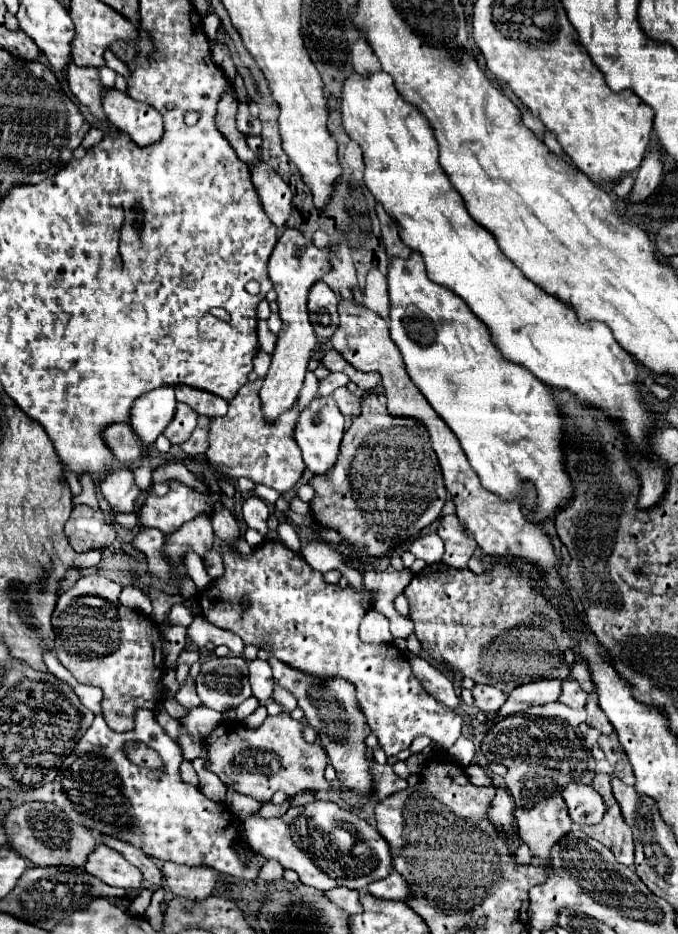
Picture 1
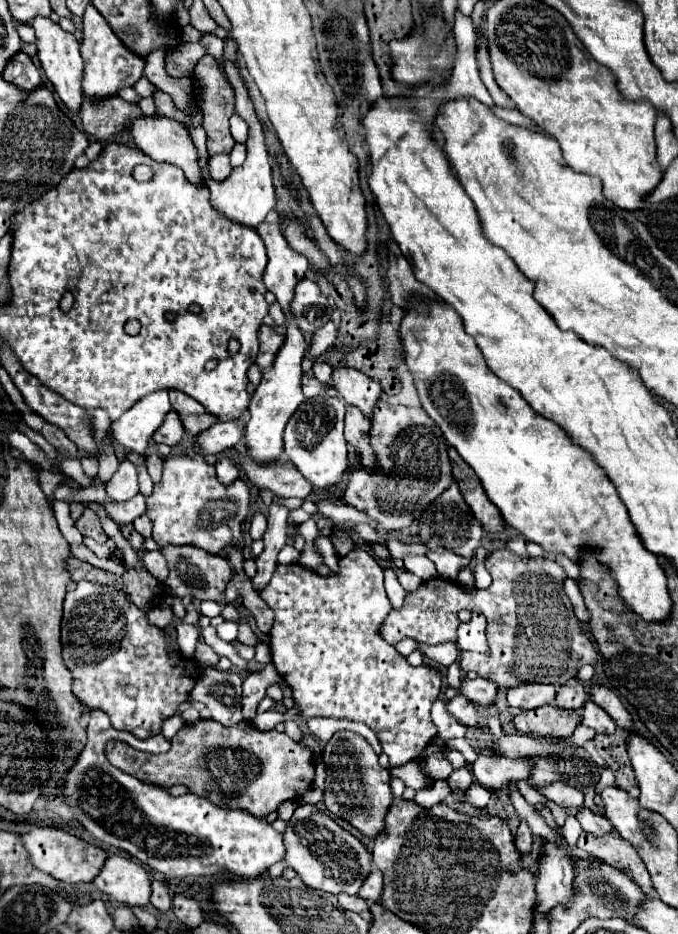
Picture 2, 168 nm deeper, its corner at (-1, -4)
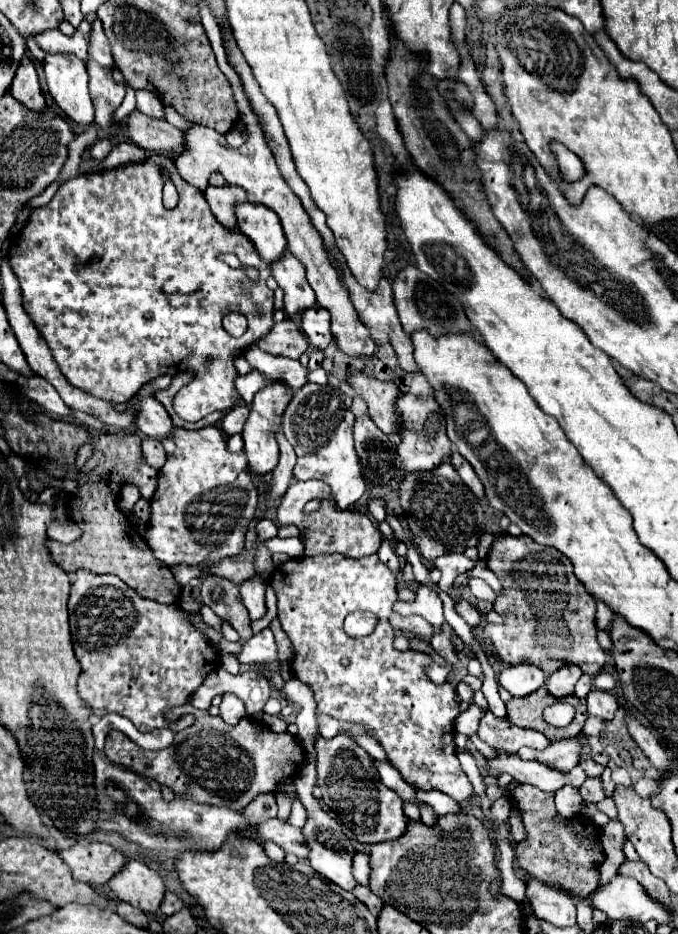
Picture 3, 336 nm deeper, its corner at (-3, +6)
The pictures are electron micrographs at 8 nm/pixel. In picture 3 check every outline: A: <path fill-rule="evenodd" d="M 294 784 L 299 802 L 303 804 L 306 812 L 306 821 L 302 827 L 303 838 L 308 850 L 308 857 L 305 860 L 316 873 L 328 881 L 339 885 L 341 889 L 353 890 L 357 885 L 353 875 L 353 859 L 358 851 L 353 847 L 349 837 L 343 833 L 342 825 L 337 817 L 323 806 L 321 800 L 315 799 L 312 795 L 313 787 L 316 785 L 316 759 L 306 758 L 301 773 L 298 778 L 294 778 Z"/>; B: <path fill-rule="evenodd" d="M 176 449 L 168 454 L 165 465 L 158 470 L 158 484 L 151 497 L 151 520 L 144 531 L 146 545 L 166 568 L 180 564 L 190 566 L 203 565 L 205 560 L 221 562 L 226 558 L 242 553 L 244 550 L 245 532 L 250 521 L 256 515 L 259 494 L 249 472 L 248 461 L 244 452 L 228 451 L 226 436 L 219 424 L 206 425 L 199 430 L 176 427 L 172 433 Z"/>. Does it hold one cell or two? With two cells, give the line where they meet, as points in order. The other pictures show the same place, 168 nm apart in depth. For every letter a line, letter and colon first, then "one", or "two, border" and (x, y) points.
A: one
B: one

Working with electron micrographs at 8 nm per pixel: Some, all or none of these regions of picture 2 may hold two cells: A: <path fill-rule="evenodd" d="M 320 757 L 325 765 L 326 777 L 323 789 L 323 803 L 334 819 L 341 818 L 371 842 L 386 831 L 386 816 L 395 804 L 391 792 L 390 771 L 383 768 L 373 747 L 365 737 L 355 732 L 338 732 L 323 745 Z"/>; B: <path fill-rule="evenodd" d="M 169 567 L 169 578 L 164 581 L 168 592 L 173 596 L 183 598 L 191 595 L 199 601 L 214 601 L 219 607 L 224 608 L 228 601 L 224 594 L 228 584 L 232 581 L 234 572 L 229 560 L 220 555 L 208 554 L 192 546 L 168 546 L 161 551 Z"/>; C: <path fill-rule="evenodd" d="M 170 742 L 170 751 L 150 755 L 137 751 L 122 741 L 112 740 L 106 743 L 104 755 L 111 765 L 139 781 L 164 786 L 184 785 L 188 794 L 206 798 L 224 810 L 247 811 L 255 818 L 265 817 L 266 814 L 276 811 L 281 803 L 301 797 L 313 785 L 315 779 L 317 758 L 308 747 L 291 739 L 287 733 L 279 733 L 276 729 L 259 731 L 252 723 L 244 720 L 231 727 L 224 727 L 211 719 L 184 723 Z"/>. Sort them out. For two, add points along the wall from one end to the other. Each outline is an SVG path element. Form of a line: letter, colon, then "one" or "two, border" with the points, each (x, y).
A: one
B: one
C: one

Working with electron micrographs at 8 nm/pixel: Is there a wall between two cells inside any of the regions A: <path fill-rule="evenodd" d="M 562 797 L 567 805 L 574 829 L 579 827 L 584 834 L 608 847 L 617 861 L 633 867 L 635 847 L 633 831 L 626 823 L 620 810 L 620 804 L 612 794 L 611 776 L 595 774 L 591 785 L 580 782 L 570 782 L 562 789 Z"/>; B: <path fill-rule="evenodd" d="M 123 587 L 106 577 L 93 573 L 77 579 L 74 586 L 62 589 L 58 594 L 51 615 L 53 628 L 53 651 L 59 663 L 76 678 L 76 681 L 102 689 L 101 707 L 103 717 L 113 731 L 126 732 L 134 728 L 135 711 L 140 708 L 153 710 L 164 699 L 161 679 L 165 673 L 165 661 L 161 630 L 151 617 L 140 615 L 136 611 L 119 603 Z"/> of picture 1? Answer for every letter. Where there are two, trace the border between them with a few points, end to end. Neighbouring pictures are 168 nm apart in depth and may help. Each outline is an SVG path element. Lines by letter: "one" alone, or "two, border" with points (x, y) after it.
A: two, border (591, 784), (601, 797), (605, 811), (595, 825), (586, 825), (581, 830)
B: one

